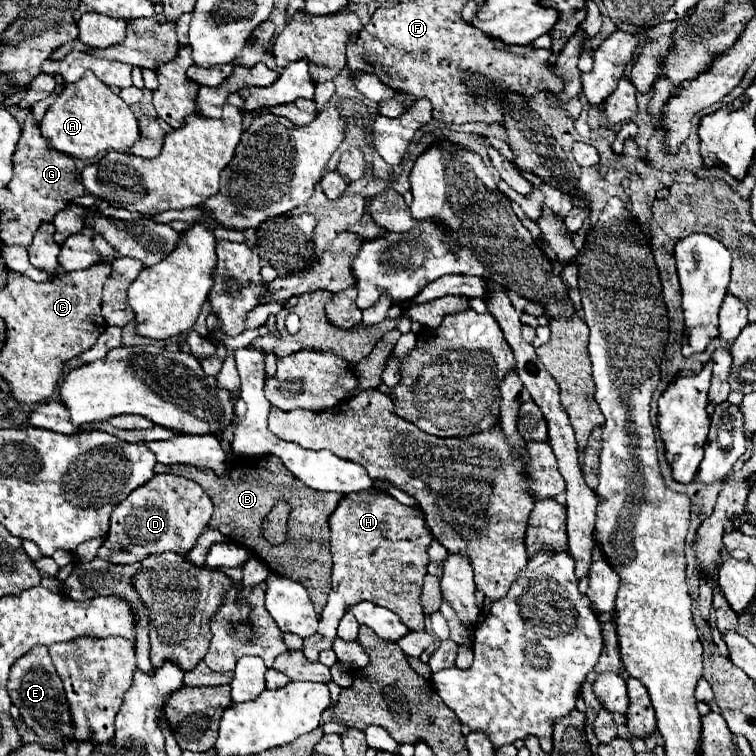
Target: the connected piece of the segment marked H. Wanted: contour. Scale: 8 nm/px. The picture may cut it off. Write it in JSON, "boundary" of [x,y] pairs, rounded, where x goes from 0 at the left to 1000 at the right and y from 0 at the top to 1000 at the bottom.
{"boundary":[[[489,646],[460,653],[434,685],[439,728],[439,780],[423,815],[421,836],[402,847],[407,873],[421,873],[421,862],[439,854],[444,831],[458,804],[479,794],[508,802],[529,815],[542,833],[561,833],[563,812],[556,799],[558,770],[566,749],[566,722],[571,704],[563,698],[561,677],[532,669],[513,651]]]}

